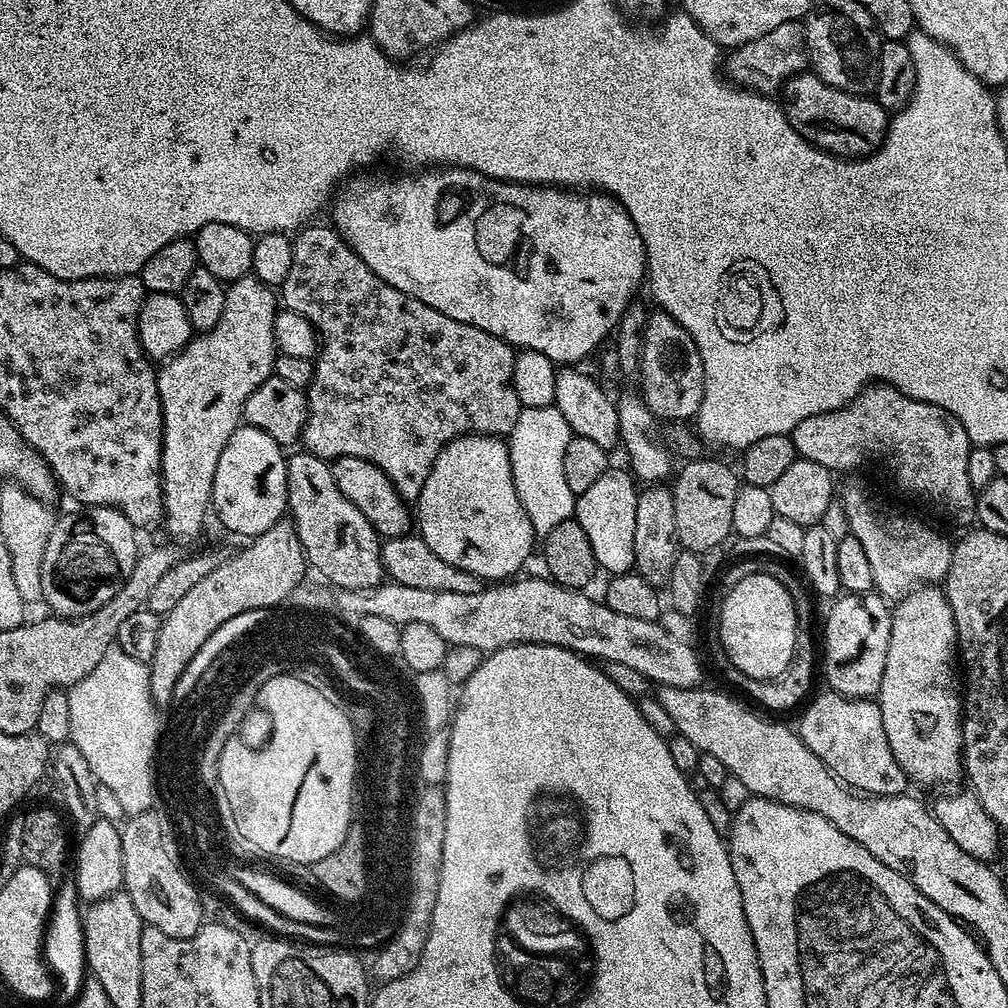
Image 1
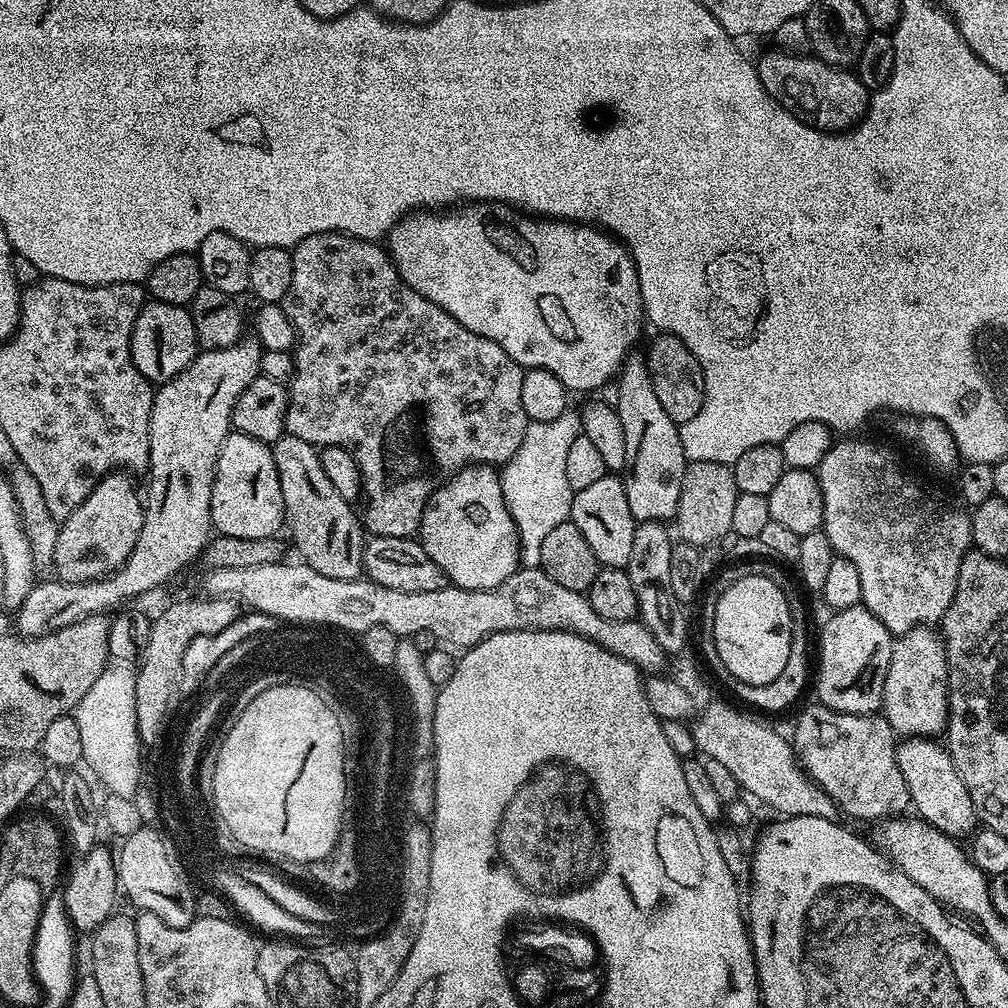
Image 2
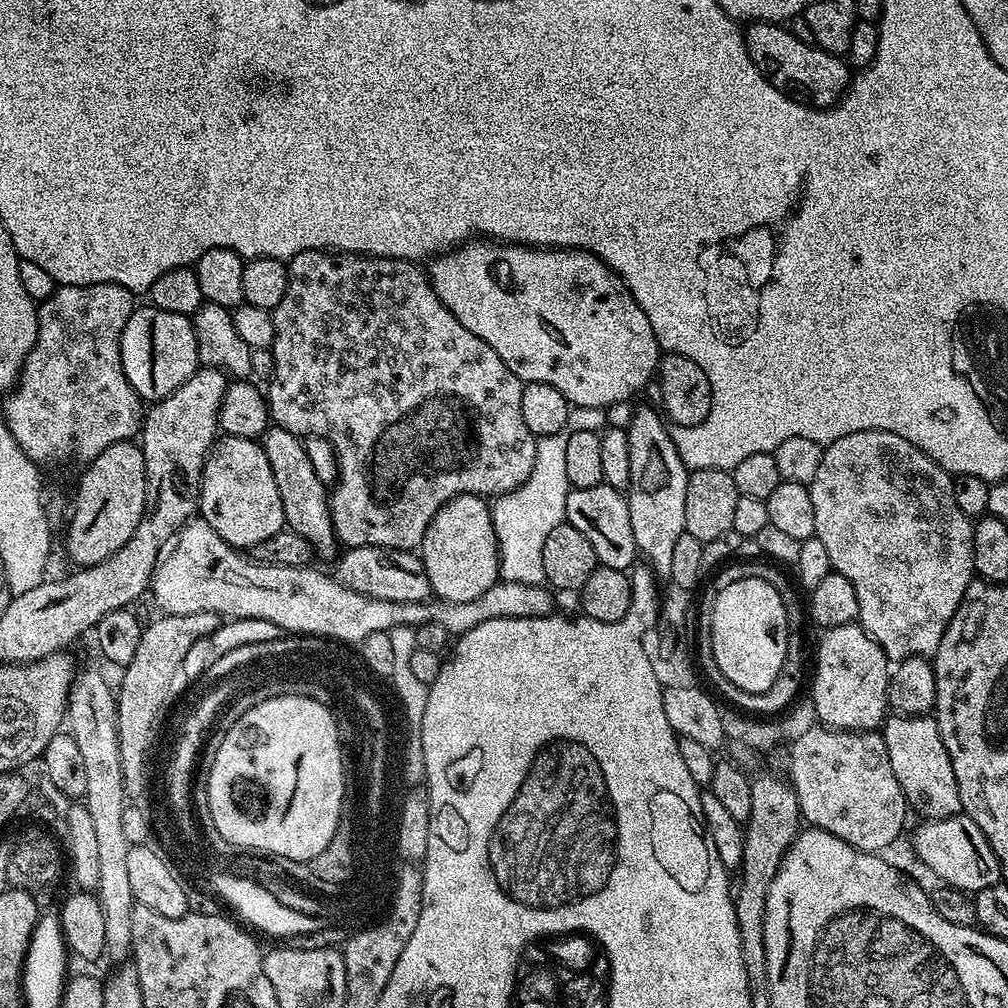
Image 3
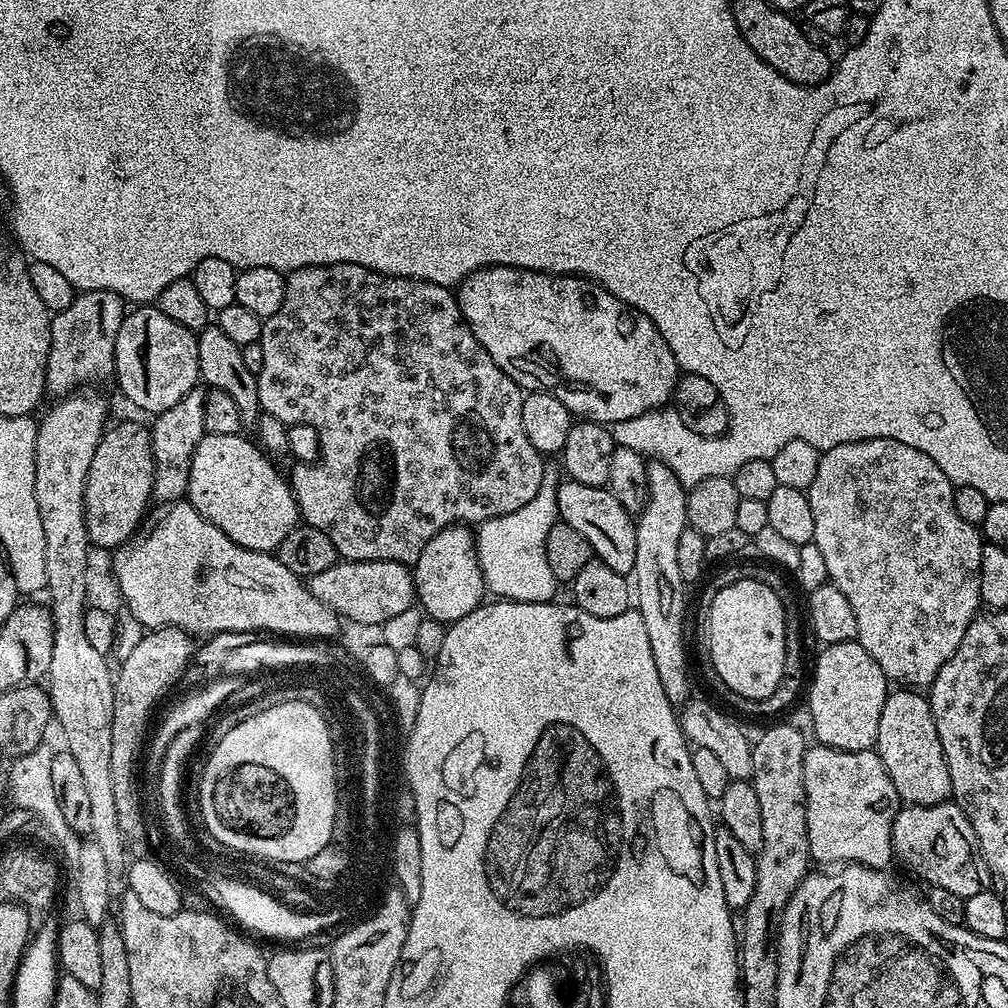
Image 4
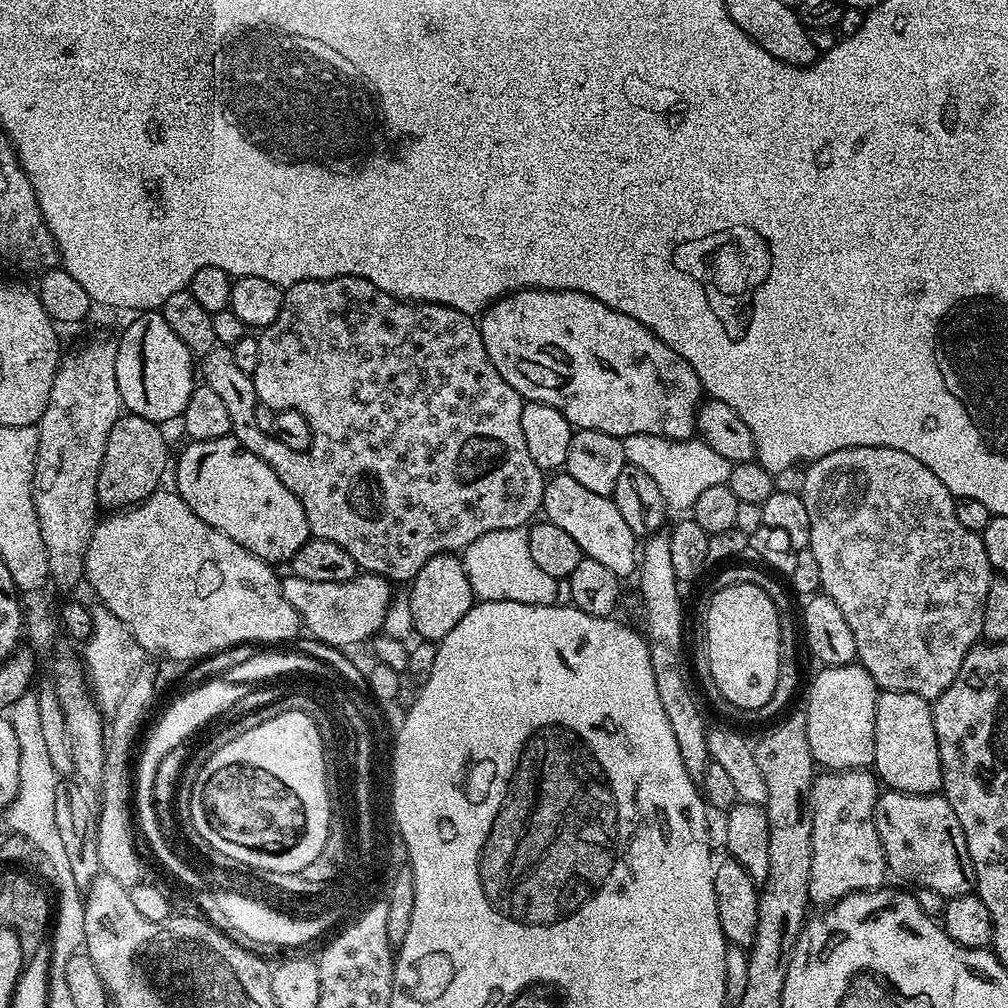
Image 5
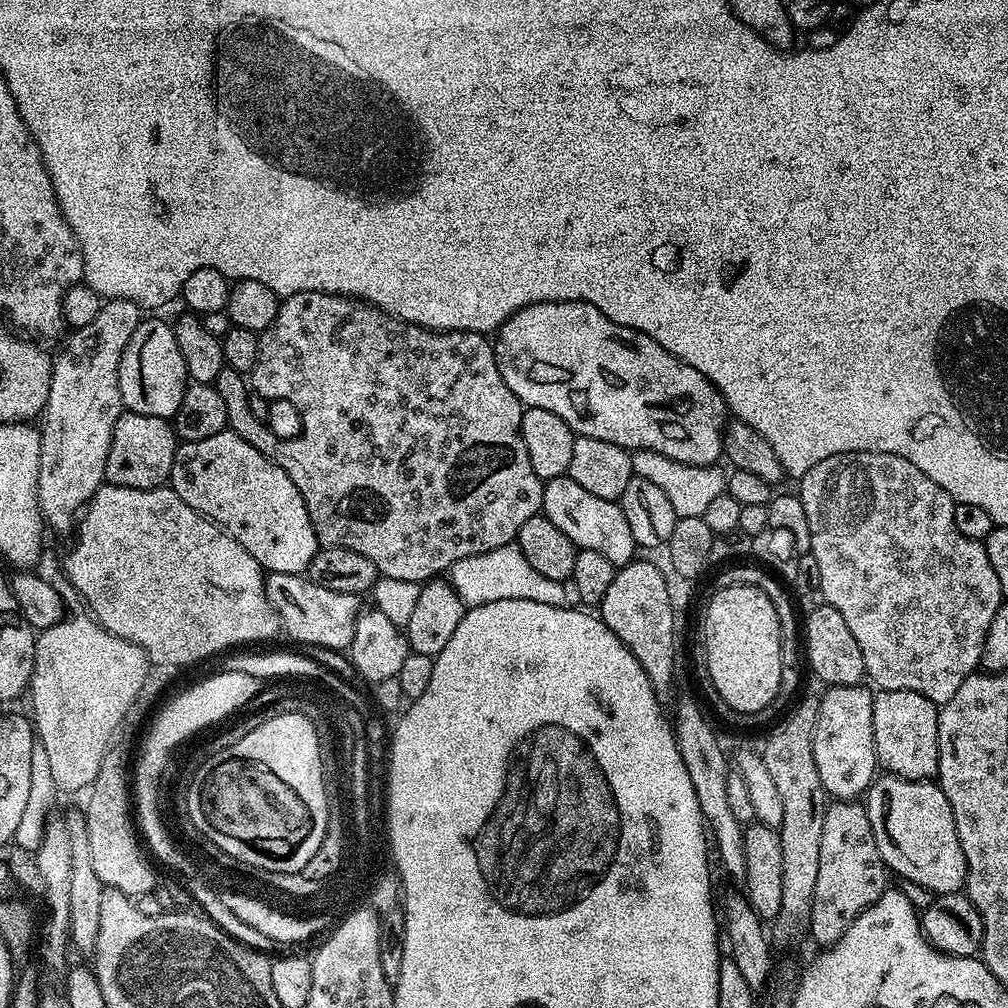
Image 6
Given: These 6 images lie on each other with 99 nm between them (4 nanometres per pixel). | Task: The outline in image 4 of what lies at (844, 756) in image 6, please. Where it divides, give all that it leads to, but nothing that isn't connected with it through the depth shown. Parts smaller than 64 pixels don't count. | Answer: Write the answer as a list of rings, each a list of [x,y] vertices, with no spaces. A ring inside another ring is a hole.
[[[856,640],[830,644],[819,650],[820,657],[812,668],[812,685],[806,688],[815,739],[847,752],[875,749],[878,718],[882,718],[882,706],[890,691],[888,676]]]

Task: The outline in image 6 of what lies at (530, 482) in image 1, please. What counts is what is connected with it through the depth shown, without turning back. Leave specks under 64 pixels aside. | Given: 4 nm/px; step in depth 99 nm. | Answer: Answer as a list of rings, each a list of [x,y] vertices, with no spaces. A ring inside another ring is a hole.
[[[515,543],[498,546],[498,550],[479,552],[462,558],[452,564],[446,576],[454,591],[460,596],[461,602],[468,608],[477,608],[486,602],[503,600],[542,602],[542,606],[555,608],[565,607],[569,603],[569,589],[565,581],[542,578],[542,574],[538,574],[538,570],[534,570],[534,566],[526,562],[526,554],[522,554],[522,550],[517,548]]]

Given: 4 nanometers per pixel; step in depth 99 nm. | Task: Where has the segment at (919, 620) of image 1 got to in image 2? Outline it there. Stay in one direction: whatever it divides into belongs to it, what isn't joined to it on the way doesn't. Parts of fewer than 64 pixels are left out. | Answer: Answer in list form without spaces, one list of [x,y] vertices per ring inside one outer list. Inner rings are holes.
[[[935,627],[911,628],[893,643],[882,714],[900,738],[936,738],[948,727],[948,655],[943,635]]]

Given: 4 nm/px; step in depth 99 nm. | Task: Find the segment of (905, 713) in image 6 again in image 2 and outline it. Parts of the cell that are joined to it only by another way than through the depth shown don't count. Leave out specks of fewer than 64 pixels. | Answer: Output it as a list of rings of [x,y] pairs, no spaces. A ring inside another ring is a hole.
[[[913,736],[897,743],[896,761],[902,778],[906,778],[908,798],[915,815],[942,834],[953,838],[971,837],[977,831],[978,821],[974,802],[970,802],[970,790],[958,775],[947,747],[932,738]]]

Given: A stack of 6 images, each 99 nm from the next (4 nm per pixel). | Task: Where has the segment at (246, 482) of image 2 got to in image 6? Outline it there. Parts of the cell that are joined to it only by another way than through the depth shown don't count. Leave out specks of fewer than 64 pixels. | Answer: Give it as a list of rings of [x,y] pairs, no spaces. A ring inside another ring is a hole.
[[[225,430],[210,434],[210,438],[181,443],[176,449],[170,487],[179,494],[182,502],[186,502],[186,506],[200,512],[207,520],[233,536],[260,563],[265,573],[277,572],[295,576],[307,573],[311,560],[316,555],[318,541],[310,522],[310,514],[306,510],[306,502],[302,502],[298,486],[290,482],[286,470],[254,450],[248,438]]]

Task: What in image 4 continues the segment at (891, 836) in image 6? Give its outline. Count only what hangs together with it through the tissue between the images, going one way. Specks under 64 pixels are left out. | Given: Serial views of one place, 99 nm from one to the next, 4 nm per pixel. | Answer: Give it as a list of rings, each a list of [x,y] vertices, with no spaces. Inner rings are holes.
[[[955,802],[901,807],[892,823],[892,851],[895,859],[901,860],[914,875],[952,896],[967,898],[992,888],[990,870],[980,853],[974,826],[970,826]]]

